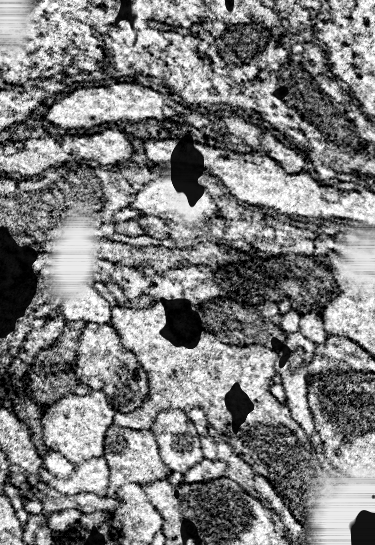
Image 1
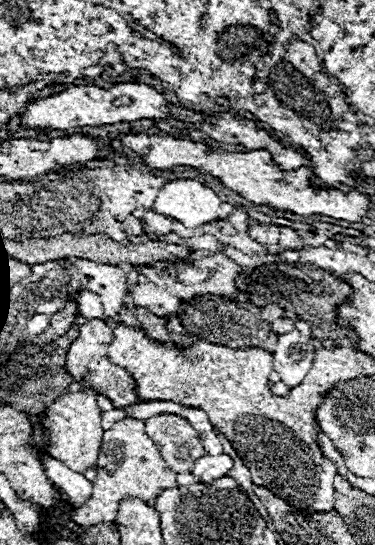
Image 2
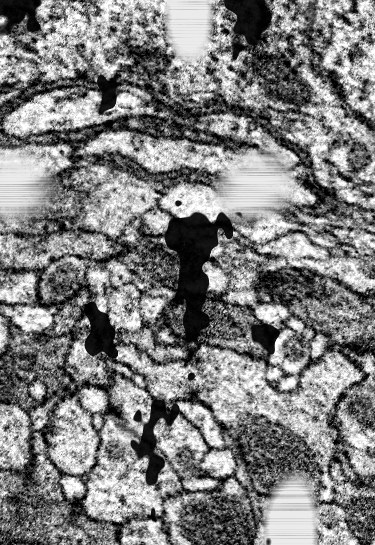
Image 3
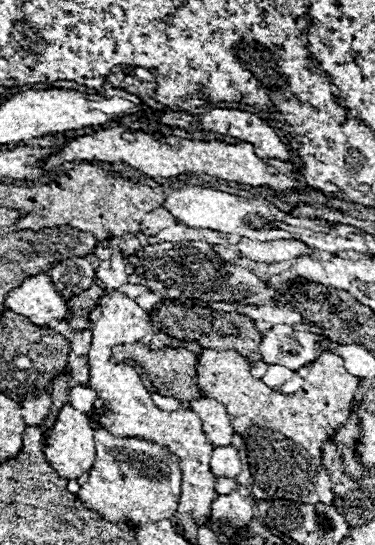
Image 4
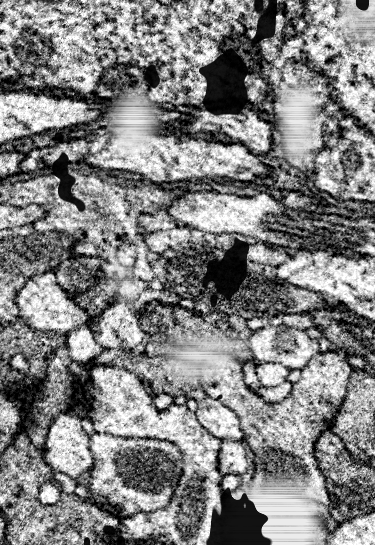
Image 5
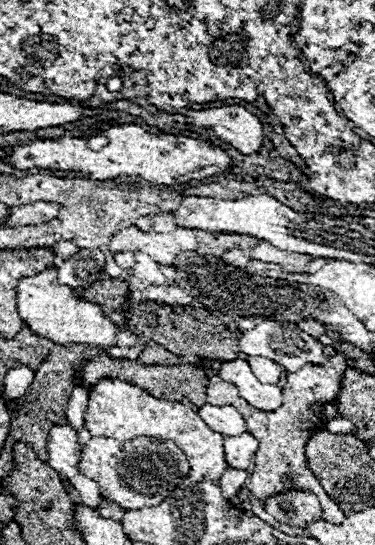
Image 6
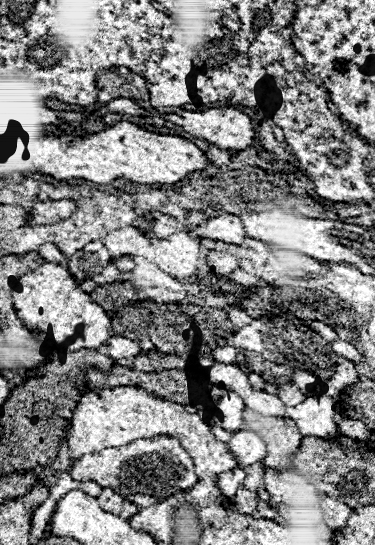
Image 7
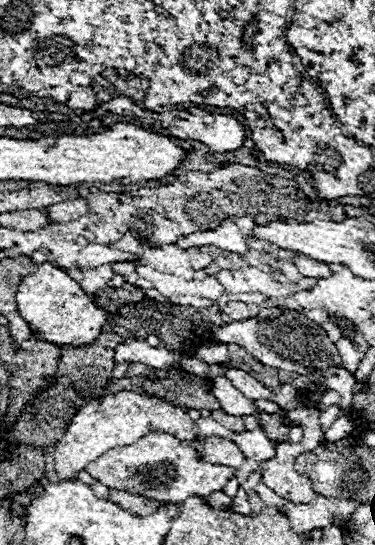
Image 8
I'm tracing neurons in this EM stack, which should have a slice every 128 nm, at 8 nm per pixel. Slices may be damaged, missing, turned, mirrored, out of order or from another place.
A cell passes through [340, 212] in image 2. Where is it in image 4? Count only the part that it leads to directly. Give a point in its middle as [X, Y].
[162, 158]

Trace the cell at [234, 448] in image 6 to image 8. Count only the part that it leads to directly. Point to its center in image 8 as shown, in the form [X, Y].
[256, 446]

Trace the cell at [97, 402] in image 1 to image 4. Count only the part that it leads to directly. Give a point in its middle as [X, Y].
[70, 449]

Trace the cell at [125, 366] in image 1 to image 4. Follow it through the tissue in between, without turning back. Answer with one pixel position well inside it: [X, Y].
[79, 369]

